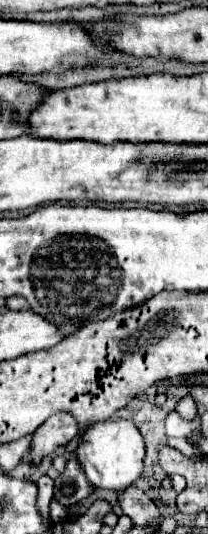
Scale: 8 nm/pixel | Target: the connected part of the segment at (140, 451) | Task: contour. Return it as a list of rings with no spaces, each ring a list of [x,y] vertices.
[[[109,419],[101,423],[91,423],[83,433],[75,449],[75,457],[89,477],[89,481],[101,489],[121,491],[133,485],[143,473],[145,445],[139,429],[129,419]]]

